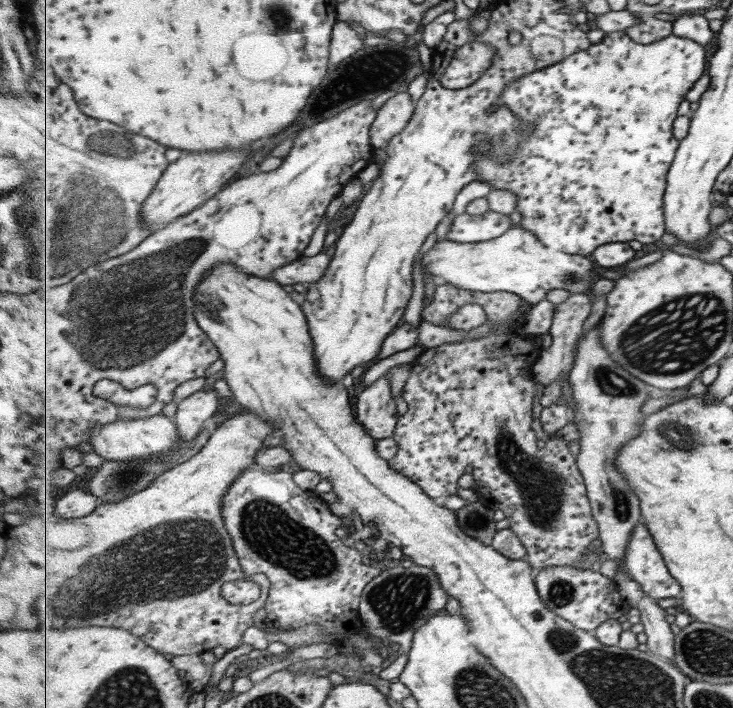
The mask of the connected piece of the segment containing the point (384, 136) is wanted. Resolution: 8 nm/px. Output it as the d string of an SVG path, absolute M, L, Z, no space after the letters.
M409 92L397 93L391 97L379 110L377 118L371 127L371 144L374 148L389 145L391 139L403 132L410 123L415 112Z

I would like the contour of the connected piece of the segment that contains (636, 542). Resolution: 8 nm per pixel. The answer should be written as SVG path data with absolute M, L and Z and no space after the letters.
M640 524L634 531L625 560L618 570L627 572L656 599L681 596L682 585L671 575L654 536L645 524Z

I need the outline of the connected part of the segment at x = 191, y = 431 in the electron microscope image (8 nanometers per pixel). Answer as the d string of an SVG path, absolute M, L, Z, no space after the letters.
M201 388L178 404L175 421L181 438L189 442L197 438L203 424L209 418L213 418L213 414L219 408L219 394L217 398L217 393L213 391L213 388L209 390Z

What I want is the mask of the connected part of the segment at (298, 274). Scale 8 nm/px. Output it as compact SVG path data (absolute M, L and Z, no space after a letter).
M319 252L312 257L299 257L296 261L286 264L283 268L273 271L269 279L276 280L283 284L305 284L319 282L329 268L333 254L329 252Z

